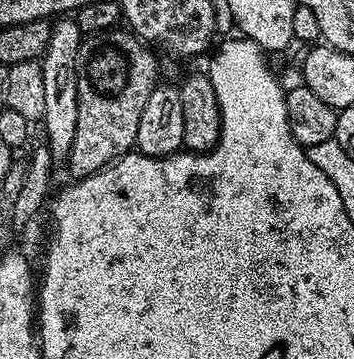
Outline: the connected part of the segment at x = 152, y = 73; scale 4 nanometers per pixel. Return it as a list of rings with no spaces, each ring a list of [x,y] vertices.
[[[103,30],[100,34],[84,37],[83,47],[79,49],[77,65],[77,132],[73,135],[73,148],[65,163],[71,169],[71,178],[88,178],[110,166],[117,158],[123,157],[134,147],[137,140],[137,124],[141,112],[145,112],[145,100],[155,91],[159,70],[155,67],[152,47],[136,38],[130,30]]]

